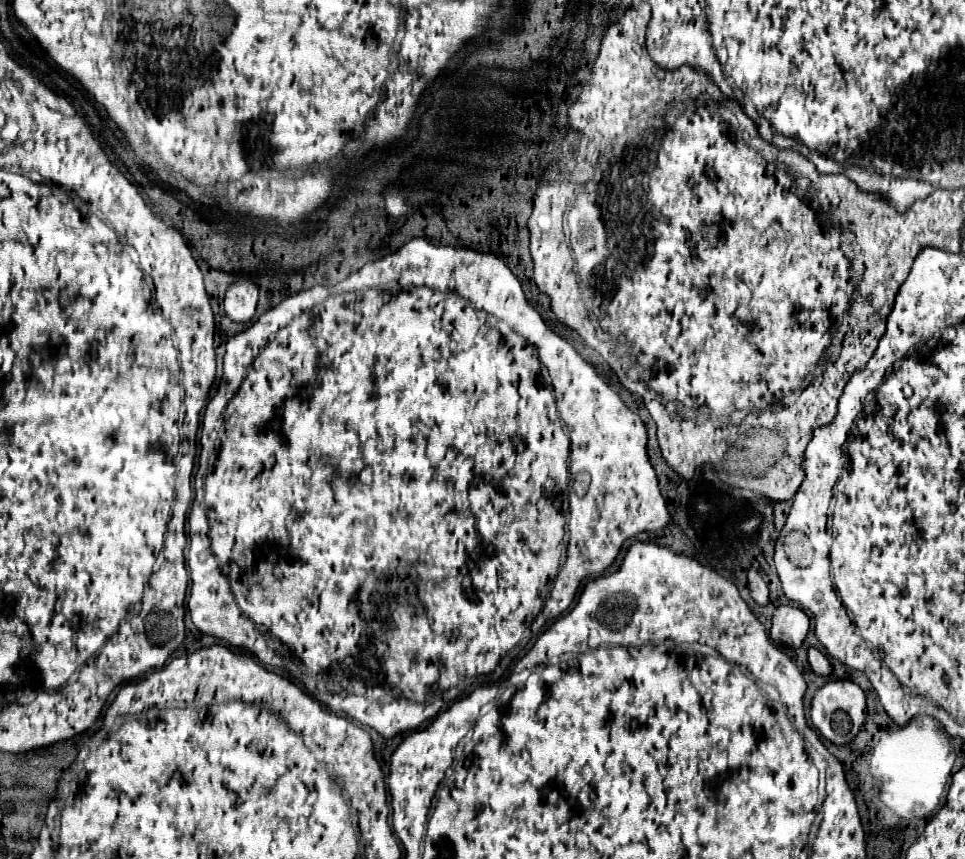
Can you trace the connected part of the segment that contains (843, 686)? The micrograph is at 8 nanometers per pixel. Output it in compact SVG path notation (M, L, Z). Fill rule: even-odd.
M837 680L827 682L823 688L817 690L813 704L811 704L811 722L821 736L831 740L833 744L849 744L861 732L867 720L867 702L865 692L851 680ZM837 718L837 720L835 720Z

